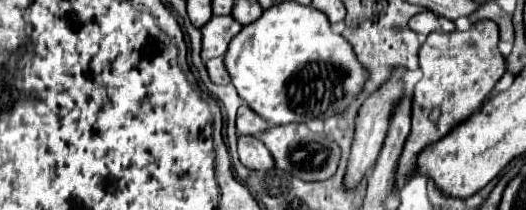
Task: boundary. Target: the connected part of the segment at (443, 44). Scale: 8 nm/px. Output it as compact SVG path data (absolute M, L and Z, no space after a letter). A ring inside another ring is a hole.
M480 19L472 23L472 27L464 33L430 33L420 47L420 69L424 77L414 87L412 131L404 143L402 157L398 159L398 169L394 177L396 189L402 189L404 181L410 181L410 173L414 173L418 153L434 141L446 137L452 127L460 125L474 111L478 111L486 95L494 89L496 81L504 75L506 61L498 51L498 25L490 19ZM434 109L438 109L436 119L430 117Z

